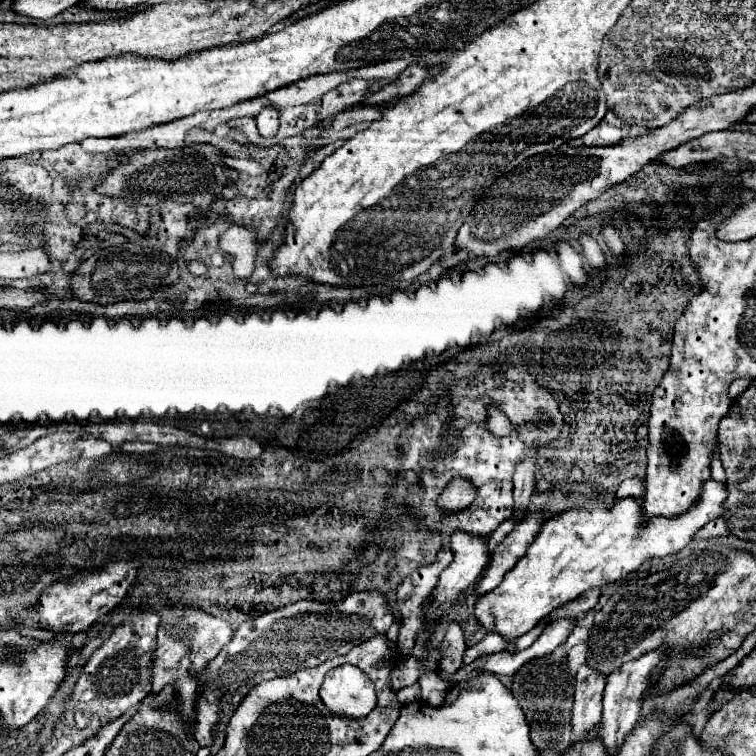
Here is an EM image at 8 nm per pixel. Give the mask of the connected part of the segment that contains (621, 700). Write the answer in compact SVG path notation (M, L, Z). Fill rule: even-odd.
M655 649L645 653L643 657L639 657L637 661L629 661L625 665L621 665L617 671L613 671L607 677L607 685L605 685L605 693L603 693L603 717L599 723L599 737L603 741L603 745L607 747L607 753L619 753L625 737L631 733L631 729L635 729L639 715L641 715L641 697L649 687L649 675L653 671L653 667L659 665L661 657L663 657L665 649Z

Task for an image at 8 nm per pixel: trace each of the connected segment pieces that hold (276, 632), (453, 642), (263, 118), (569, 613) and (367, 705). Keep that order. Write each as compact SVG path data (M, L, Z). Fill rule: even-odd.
M353 591L341 603L321 603L321 601L297 601L293 605L269 611L243 623L231 643L227 643L221 653L211 659L201 673L195 673L201 697L195 711L203 709L203 733L197 733L193 725L193 739L201 747L213 745L213 729L219 723L219 703L223 697L239 689L241 683L261 683L265 679L291 675L299 669L317 667L319 663L345 655L355 645L361 645L373 635L387 633L395 615L389 601L379 591Z
M451 621L451 625L447 627L447 633L445 633L445 639L441 643L441 651L443 651L441 677L447 677L447 675L459 671L459 667L463 665L465 649L467 649L467 645L465 645L463 631L457 621Z
M263 107L263 111L255 117L255 121L257 121L259 135L263 139L271 139L279 131L279 111L273 107Z
M591 589L591 593L583 593L583 597L577 597L575 601L569 601L569 603L561 605L559 609L555 609L551 613L551 619L555 619L555 617L581 617L583 613L591 611L597 605L599 595L601 595L601 589Z
M341 665L327 673L321 699L333 714L349 718L361 718L376 707L375 685L359 667ZM333 677L335 687L333 687ZM351 683L351 685L349 685Z

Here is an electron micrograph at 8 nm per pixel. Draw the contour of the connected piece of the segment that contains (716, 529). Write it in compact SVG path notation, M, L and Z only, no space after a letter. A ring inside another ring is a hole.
M719 517L717 521L709 521L703 529L699 529L695 539L711 539L711 537L721 537L721 535L731 535L727 521L723 517Z

